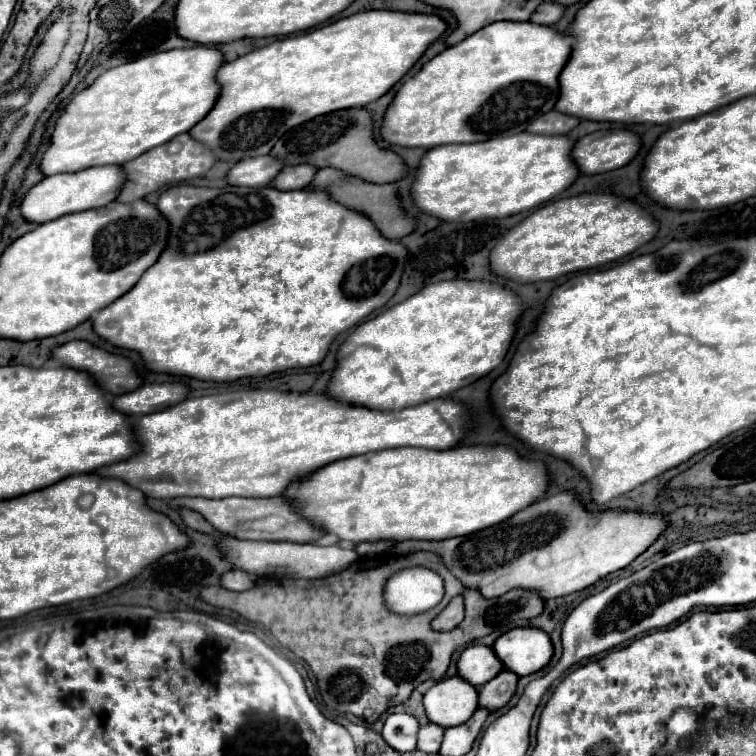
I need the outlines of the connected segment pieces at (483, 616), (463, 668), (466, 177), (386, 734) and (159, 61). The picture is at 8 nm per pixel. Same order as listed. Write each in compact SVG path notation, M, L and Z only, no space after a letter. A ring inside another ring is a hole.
M435 552L359 558L347 570L321 580L271 578L265 586L247 592L231 592L223 586L215 586L205 588L201 598L213 606L235 610L243 618L269 628L281 646L293 650L295 656L311 666L327 706L337 712L361 716L369 724L373 724L389 706L407 702L417 684L441 680L457 648L503 628L503 622L531 620L545 608L545 600L537 590L515 588L499 598L483 598L479 590L465 588ZM411 566L427 566L443 576L445 598L439 606L419 616L395 616L383 604L383 586L389 576ZM459 594L467 600L465 620L449 632L435 632L431 620Z
M473 644L463 650L457 662L457 670L459 676L463 676L467 682L473 682L479 688L491 678L495 678L503 670L503 664L491 646Z
M531 132L473 144L437 146L423 156L411 194L421 210L447 222L519 214L553 200L579 178L581 172L571 156L573 148L575 140L565 134L545 136Z
M391 714L383 726L383 738L387 740L387 744L391 744L391 748L399 752L411 752L417 748L419 728L421 726L413 714Z
M197 44L191 48L157 52L107 70L87 90L79 92L57 120L55 132L51 136L51 146L47 148L41 162L43 174L51 176L59 172L79 172L91 166L125 164L141 156L143 152L173 140L177 134L191 130L199 120L203 120L203 116L207 116L207 112L211 112L211 106L215 106L217 102L217 96L221 92L217 70L223 62L225 56L221 50L217 50L215 46Z

